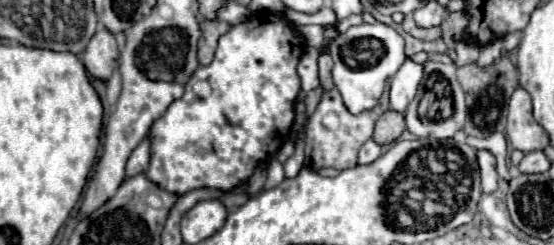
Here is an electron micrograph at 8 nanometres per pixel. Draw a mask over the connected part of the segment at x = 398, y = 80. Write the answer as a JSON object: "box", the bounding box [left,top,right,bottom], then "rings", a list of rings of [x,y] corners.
{"box":[389,58,423,112],"rings":[[[407,58],[391,80],[391,94],[389,94],[391,110],[405,112],[405,108],[409,106],[409,102],[417,92],[421,76],[423,76],[423,66]]]}

